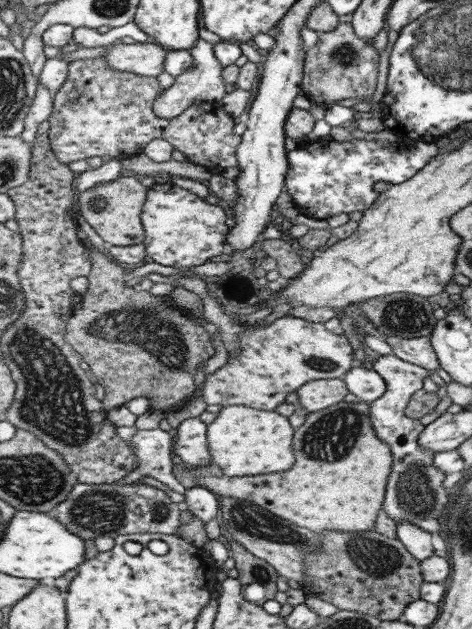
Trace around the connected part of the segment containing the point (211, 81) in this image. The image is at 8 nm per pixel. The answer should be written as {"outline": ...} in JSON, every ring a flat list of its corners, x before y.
{"outline":[[200,37,190,48,192,63,182,74,174,76,174,83,164,89,152,103,152,110,157,117,173,119,177,117,190,103,220,101,226,94,226,86,222,81,223,66,216,60,213,45]]}

